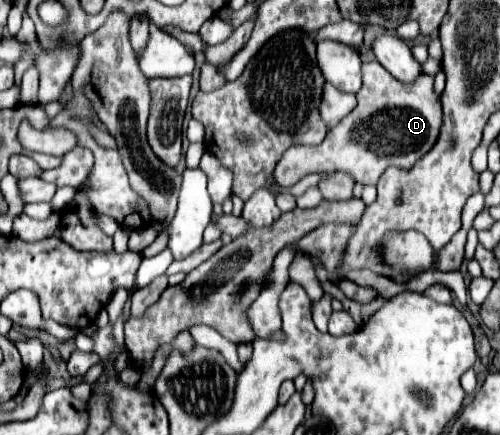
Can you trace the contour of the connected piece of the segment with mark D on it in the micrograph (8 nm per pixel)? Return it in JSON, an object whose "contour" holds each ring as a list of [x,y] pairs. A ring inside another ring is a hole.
{"contour":[[[377,60],[365,62],[363,64],[363,86],[355,94],[357,106],[335,126],[327,132],[325,140],[317,146],[291,146],[281,162],[275,168],[275,180],[283,188],[291,188],[295,182],[299,182],[303,176],[311,172],[347,172],[351,174],[357,182],[363,184],[377,184],[379,176],[389,168],[411,168],[423,154],[431,150],[439,136],[441,128],[441,100],[433,92],[433,78],[423,74],[419,76],[413,84],[405,84],[395,80]]]}

